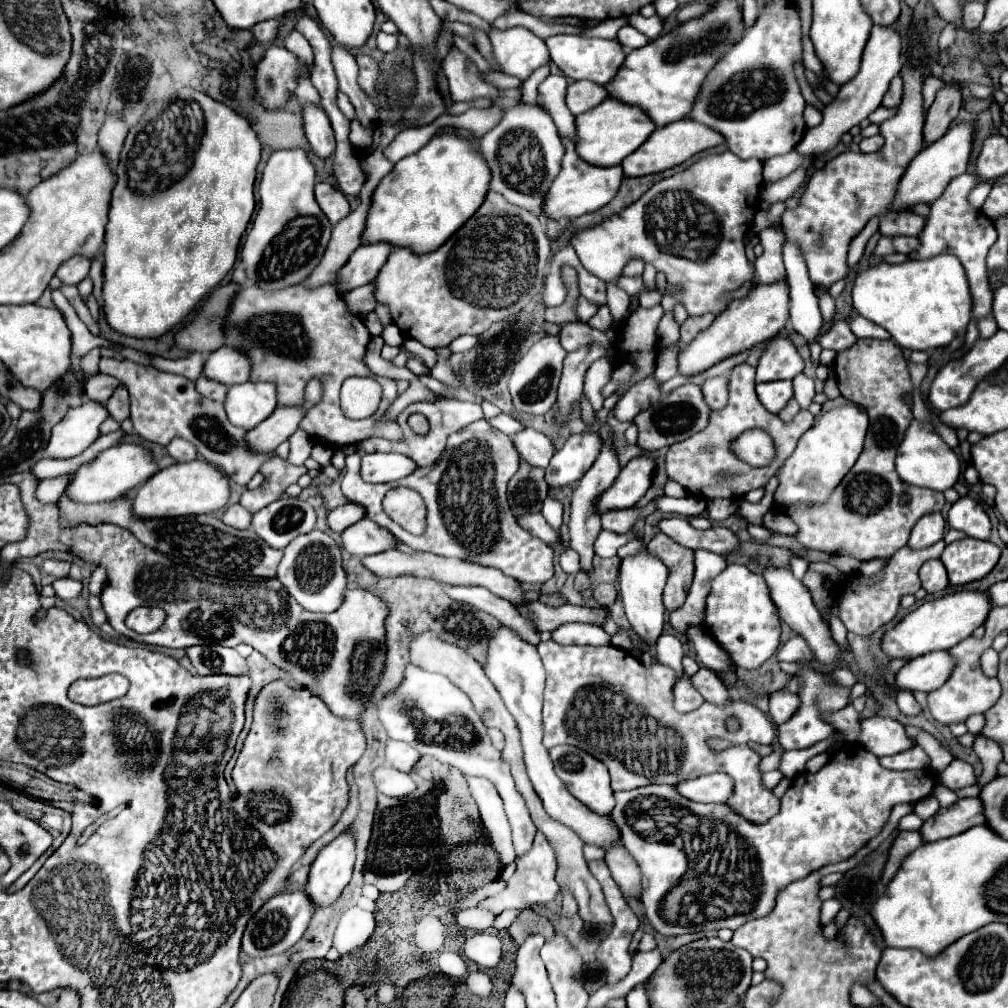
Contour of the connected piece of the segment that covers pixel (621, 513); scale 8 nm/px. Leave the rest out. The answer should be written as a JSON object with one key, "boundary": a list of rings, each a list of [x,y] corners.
{"boundary":[[[650,502],[644,508],[624,508],[624,510],[608,510],[602,514],[602,528],[612,532],[628,532],[638,520],[646,518],[656,510],[656,504]]]}

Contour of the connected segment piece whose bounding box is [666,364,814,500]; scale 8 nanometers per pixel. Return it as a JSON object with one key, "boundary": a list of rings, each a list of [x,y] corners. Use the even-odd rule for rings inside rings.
{"boundary":[[[750,364],[734,366],[734,370],[728,378],[728,394],[730,394],[728,406],[720,412],[712,412],[710,422],[704,430],[670,446],[670,450],[666,454],[668,478],[678,482],[680,486],[684,486],[684,490],[688,494],[704,498],[704,500],[722,498],[722,496],[742,498],[746,492],[766,486],[768,480],[782,468],[784,460],[794,452],[802,432],[808,430],[808,426],[812,426],[814,416],[808,410],[800,410],[800,414],[790,424],[784,424],[776,414],[770,414],[760,404],[760,400],[756,396],[754,374],[756,374],[756,368]],[[750,428],[762,428],[774,438],[776,460],[768,468],[748,468],[748,464],[736,460],[734,456],[728,456],[728,442]]]}

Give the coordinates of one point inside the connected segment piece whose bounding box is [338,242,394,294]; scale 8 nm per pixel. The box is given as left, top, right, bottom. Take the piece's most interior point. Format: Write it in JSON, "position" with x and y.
{"position":[364,265]}

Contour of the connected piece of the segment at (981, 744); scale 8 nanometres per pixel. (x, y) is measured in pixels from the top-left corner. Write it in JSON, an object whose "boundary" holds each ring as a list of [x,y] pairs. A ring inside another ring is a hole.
{"boundary":[[[984,734],[976,736],[972,750],[978,754],[978,758],[984,764],[984,772],[978,778],[978,784],[984,786],[996,778],[996,766],[998,766],[998,762],[1002,762],[1002,752],[1000,752],[1000,746],[994,740],[986,738]]]}

